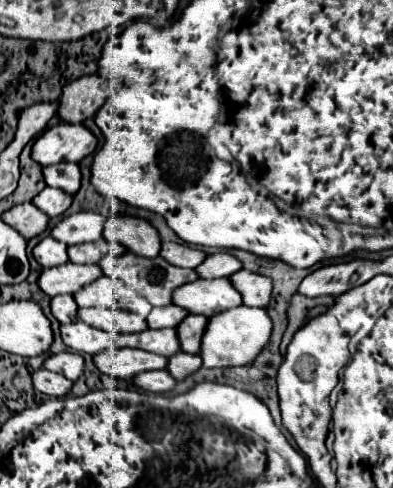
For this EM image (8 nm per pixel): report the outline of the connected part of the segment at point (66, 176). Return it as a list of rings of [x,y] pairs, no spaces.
[[[59,163],[43,167],[45,183],[49,187],[59,187],[67,193],[77,193],[81,187],[81,169],[77,163]]]

